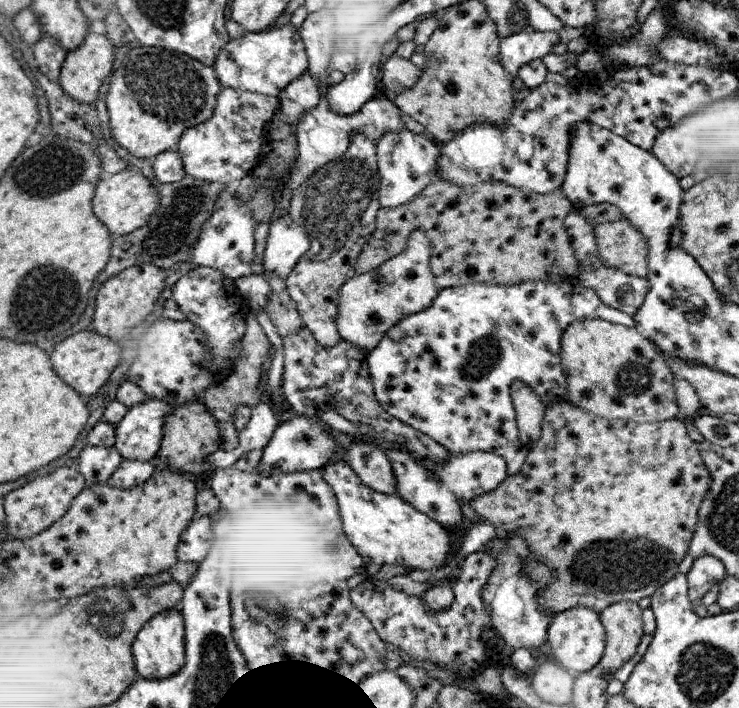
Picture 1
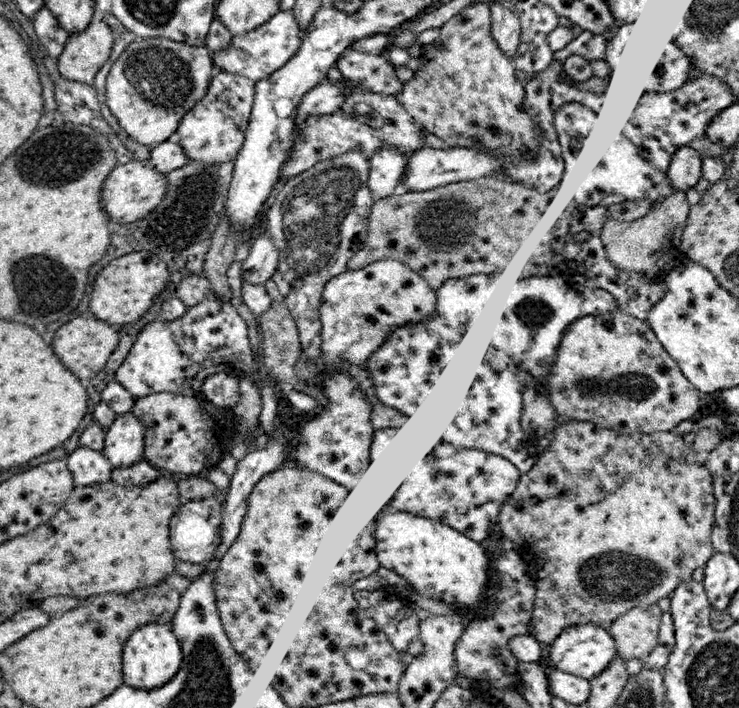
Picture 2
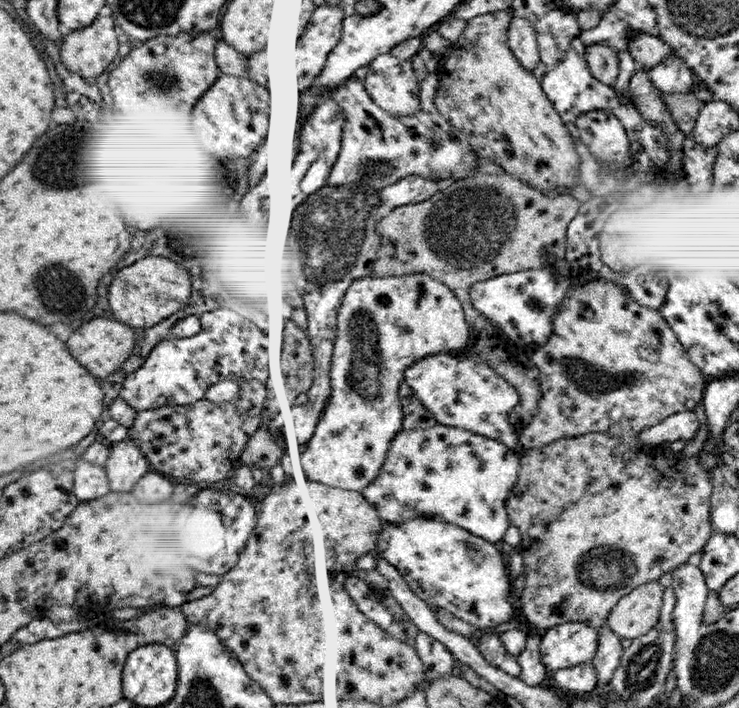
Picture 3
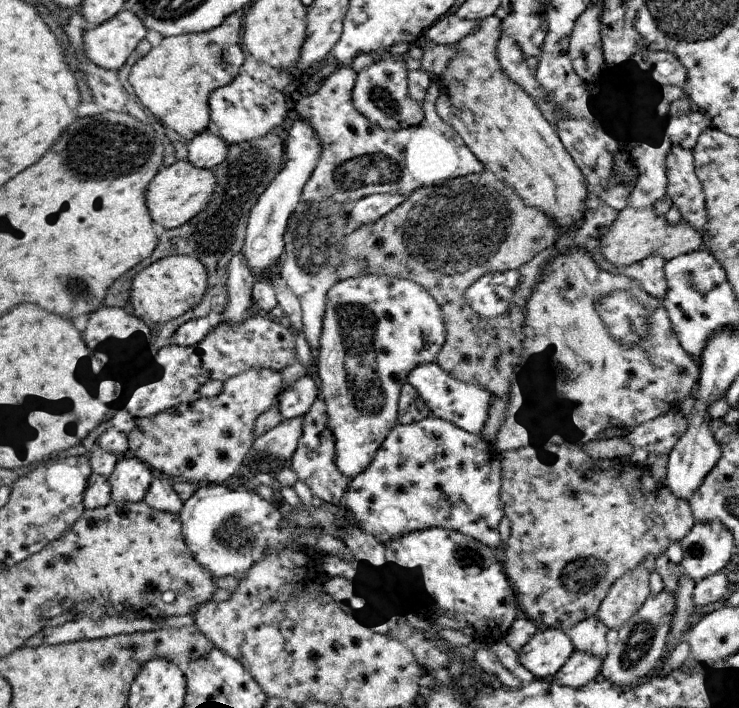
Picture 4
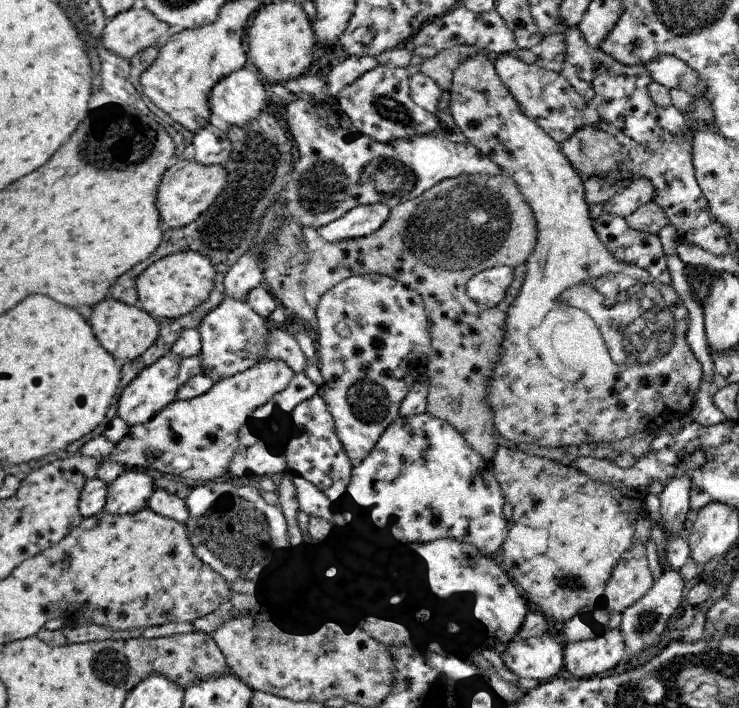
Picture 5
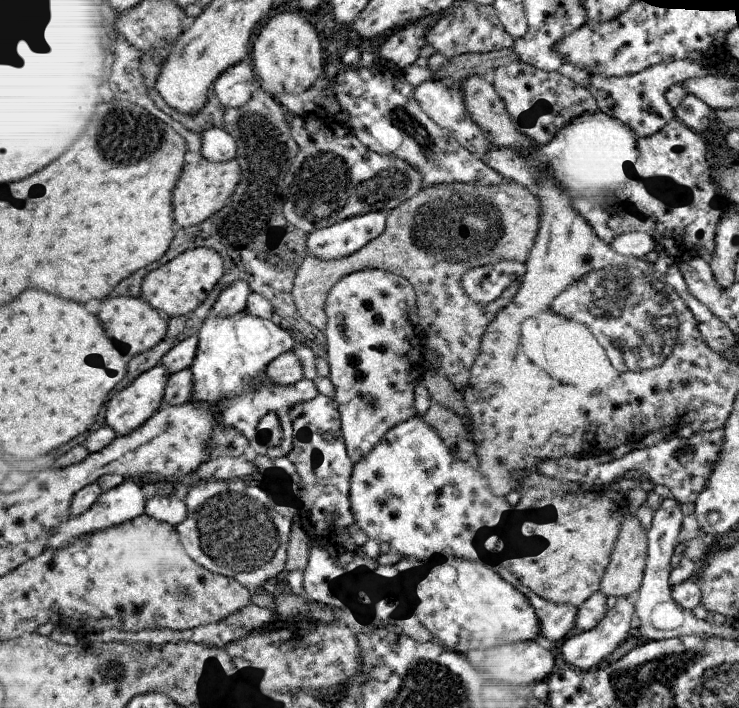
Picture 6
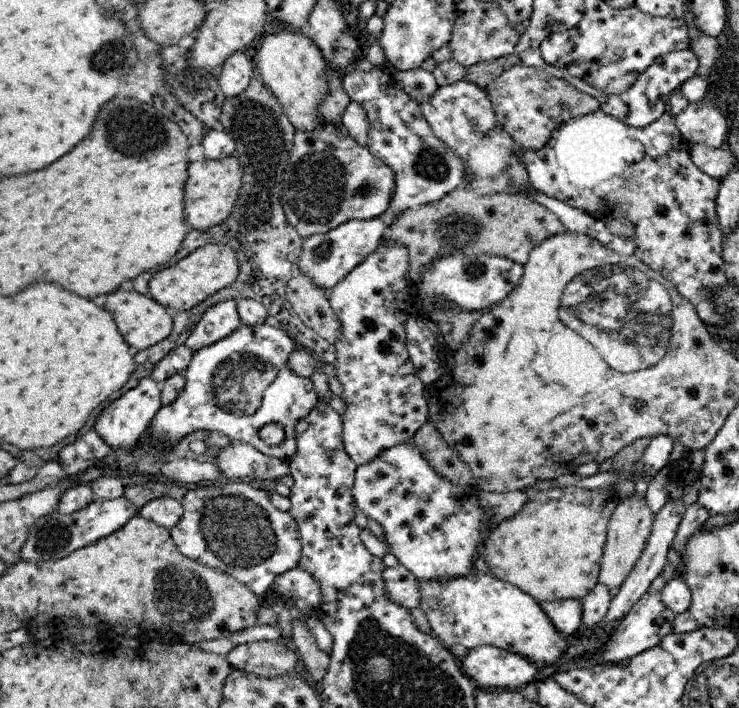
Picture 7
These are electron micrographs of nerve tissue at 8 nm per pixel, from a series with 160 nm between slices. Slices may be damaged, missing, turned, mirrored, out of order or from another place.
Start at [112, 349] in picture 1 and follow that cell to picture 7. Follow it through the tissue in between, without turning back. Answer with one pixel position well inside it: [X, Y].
[145, 323]

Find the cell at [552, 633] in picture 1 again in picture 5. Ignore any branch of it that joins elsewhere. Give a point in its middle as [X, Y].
[541, 658]

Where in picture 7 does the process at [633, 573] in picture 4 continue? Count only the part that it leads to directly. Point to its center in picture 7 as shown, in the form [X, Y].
[632, 521]

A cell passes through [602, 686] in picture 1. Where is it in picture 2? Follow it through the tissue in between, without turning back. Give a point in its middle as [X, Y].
[606, 690]

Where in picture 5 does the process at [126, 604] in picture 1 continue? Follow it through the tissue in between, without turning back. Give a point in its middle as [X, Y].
[65, 694]

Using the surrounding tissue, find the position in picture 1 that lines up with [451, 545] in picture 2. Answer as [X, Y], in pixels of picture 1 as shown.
[440, 538]

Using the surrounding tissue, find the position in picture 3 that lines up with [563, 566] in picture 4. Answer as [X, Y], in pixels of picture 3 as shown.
[576, 565]

